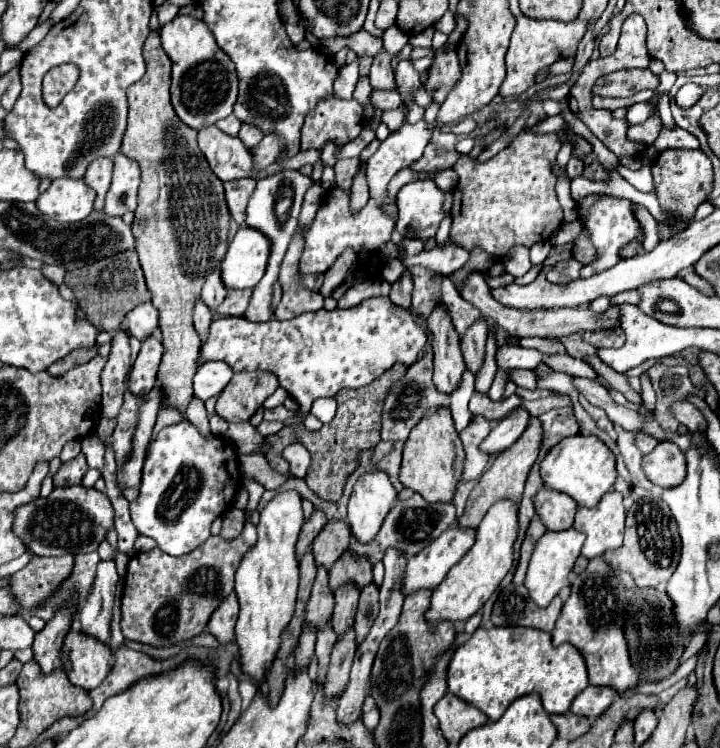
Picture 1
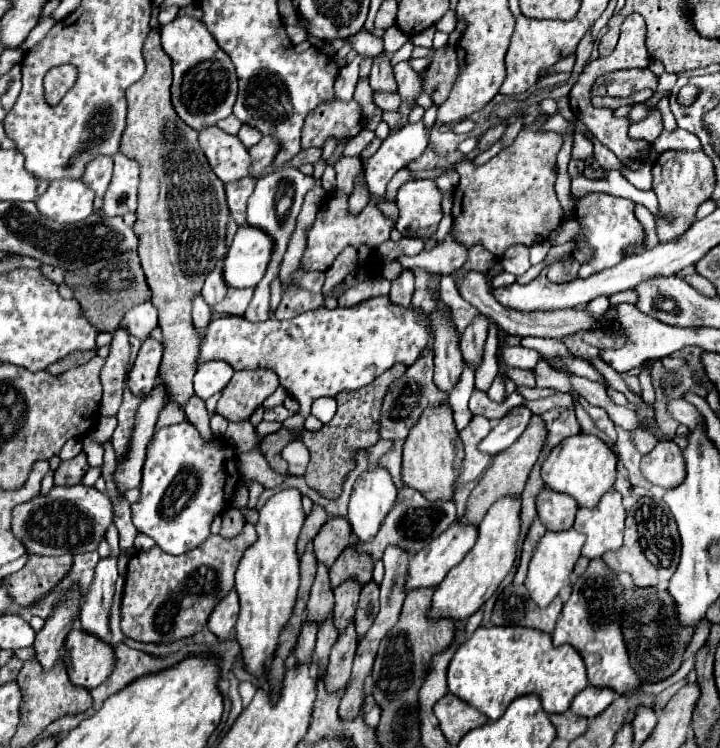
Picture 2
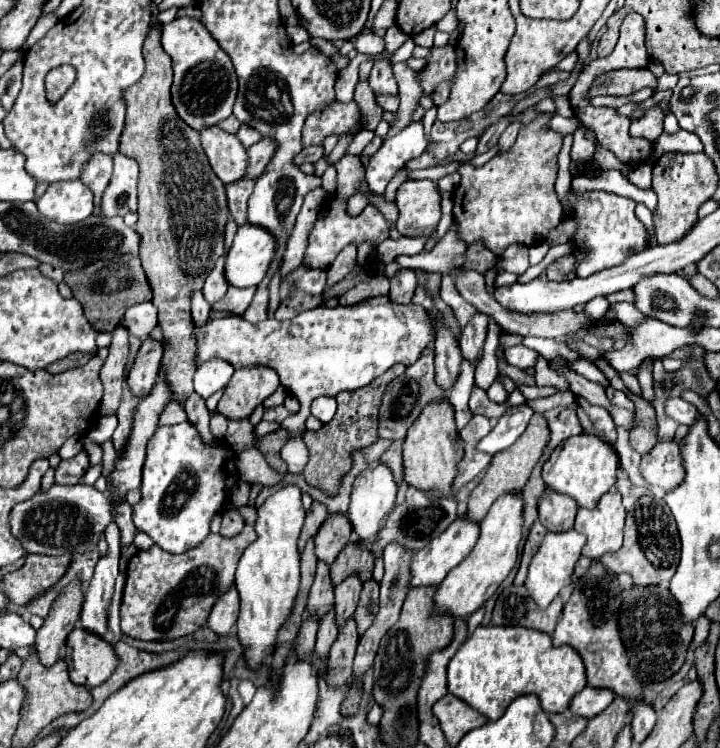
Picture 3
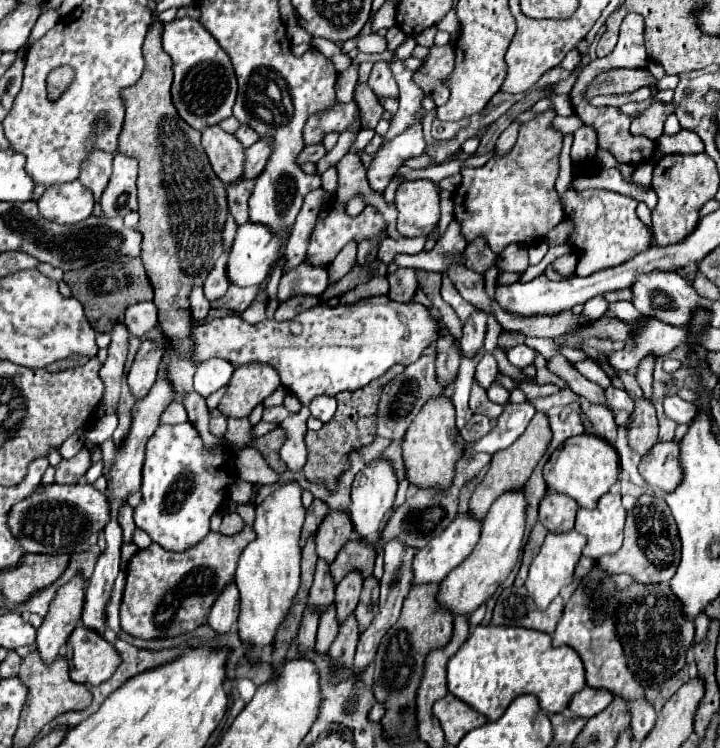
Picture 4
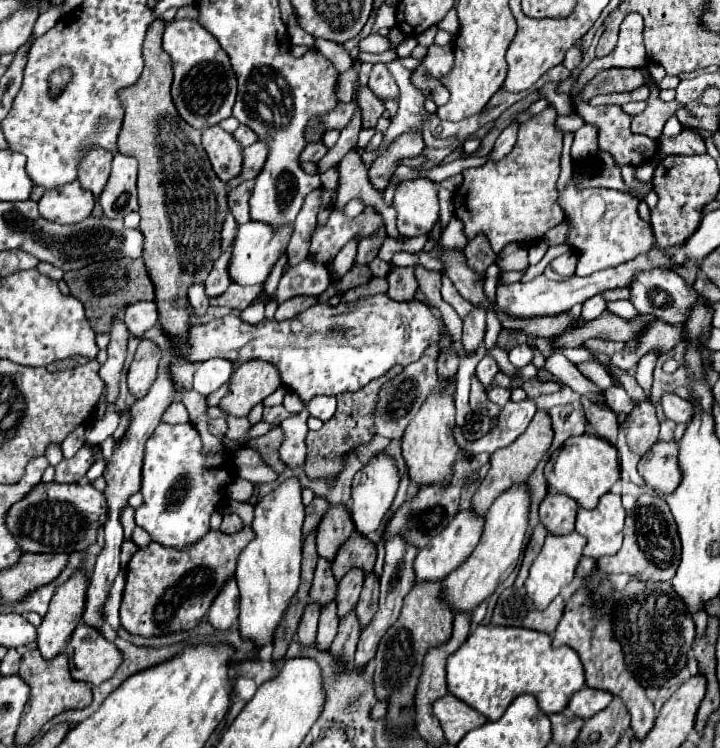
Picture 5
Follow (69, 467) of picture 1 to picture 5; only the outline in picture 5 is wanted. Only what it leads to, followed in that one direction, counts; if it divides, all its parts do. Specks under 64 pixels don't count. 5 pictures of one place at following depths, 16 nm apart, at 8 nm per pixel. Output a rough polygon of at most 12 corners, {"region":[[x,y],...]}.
{"region":[[94,448],[76,456],[56,466],[56,482],[80,482],[94,460]]}

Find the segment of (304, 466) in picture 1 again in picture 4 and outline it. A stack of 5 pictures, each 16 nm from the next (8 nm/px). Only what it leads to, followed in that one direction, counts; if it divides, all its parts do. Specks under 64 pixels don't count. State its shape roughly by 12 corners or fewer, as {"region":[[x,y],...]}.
{"region":[[388,296],[294,320],[194,326],[196,362],[262,362],[302,402],[280,424],[298,472],[308,404],[364,388],[434,344],[438,322]]}

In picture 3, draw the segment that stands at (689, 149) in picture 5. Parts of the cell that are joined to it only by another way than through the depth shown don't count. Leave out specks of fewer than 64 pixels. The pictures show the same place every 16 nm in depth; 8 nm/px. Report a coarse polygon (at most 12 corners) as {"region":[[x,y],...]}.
{"region":[[678,130],[662,132],[654,142],[654,154],[702,152],[696,134]]}

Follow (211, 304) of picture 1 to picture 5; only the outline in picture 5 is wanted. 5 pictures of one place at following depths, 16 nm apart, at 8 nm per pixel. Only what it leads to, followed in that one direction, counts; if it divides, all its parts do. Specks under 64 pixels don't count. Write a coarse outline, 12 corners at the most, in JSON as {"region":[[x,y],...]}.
{"region":[[230,248],[216,260],[204,282],[208,298],[218,298],[230,286]]}

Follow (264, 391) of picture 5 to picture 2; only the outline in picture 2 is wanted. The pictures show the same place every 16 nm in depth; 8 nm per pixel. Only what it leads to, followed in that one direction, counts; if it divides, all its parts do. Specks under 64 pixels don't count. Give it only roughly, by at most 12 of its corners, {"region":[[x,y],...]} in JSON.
{"region":[[236,372],[216,404],[248,420],[278,388],[272,372]]}

